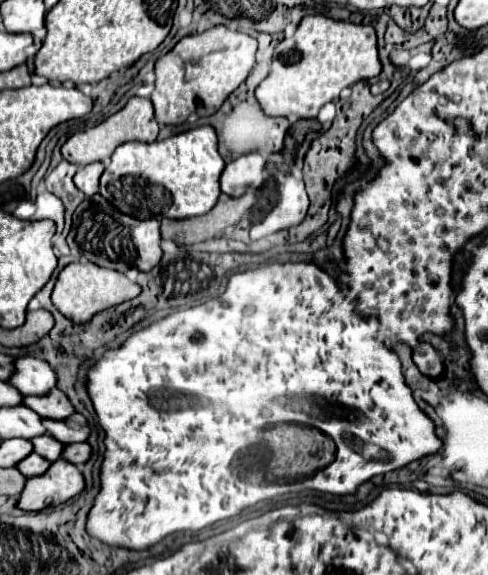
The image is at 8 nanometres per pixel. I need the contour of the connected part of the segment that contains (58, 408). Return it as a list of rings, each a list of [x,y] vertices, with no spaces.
[[[62,391],[50,393],[50,397],[26,397],[24,405],[44,419],[66,419],[76,413],[74,405]]]

